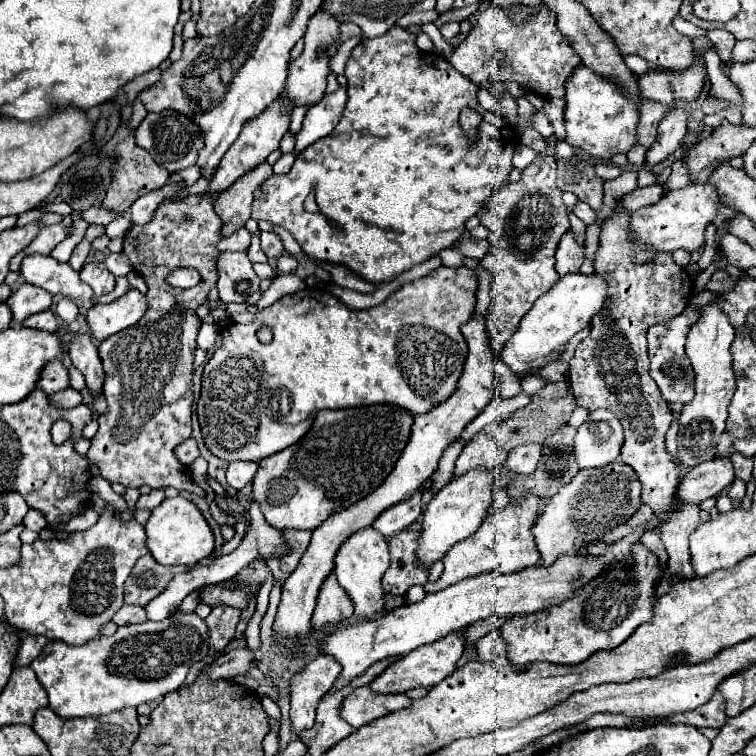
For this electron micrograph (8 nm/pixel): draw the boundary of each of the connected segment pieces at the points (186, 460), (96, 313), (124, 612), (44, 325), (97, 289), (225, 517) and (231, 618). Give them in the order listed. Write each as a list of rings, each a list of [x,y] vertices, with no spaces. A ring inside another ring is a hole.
[[[190,437],[190,439],[186,439],[184,443],[180,443],[178,447],[176,447],[176,457],[184,463],[184,465],[190,465],[200,453],[198,453],[198,445],[196,445],[196,441]]]
[[[130,289],[126,295],[116,299],[108,305],[92,305],[86,313],[86,321],[90,327],[90,335],[94,343],[102,343],[110,335],[132,327],[140,321],[140,317],[146,313],[146,295],[142,295],[136,289]]]
[[[122,605],[112,621],[116,625],[130,625],[130,623],[144,623],[146,621],[146,611],[142,607],[136,607],[136,605]]]
[[[44,311],[44,313],[36,313],[36,315],[30,315],[28,319],[22,321],[24,327],[34,327],[34,329],[42,329],[42,331],[50,331],[54,333],[58,329],[56,325],[56,317],[52,311]]]
[[[86,263],[80,271],[80,279],[88,283],[94,289],[94,299],[98,299],[102,293],[110,293],[114,289],[114,275],[108,271],[108,267],[100,263]]]
[[[210,501],[210,511],[212,511],[212,517],[214,517],[220,525],[234,525],[234,523],[236,523],[236,519],[234,519],[230,513],[222,513],[214,501]]]
[[[218,605],[212,607],[212,613],[206,617],[206,623],[210,627],[210,647],[216,651],[222,651],[236,633],[236,625],[240,621],[240,609]]]

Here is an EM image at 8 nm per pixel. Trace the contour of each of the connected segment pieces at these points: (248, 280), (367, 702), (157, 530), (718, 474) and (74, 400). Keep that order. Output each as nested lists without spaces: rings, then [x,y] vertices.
[[[220,253],[216,261],[218,291],[224,303],[244,303],[258,291],[260,279],[256,277],[246,253]]]
[[[370,687],[354,689],[348,699],[342,703],[342,717],[354,727],[362,727],[378,717],[384,717],[386,713],[394,713],[398,709],[410,707],[412,699],[408,699],[404,693],[394,695],[378,695],[372,693]]]
[[[182,495],[174,499],[164,499],[150,515],[150,519],[144,525],[146,529],[146,547],[150,555],[160,565],[186,565],[194,567],[200,559],[208,557],[214,551],[214,535],[198,511],[198,507],[184,499]]]
[[[714,459],[700,463],[680,479],[674,499],[682,505],[700,505],[702,501],[720,495],[734,481],[734,471],[730,459]]]
[[[68,387],[68,389],[64,389],[64,391],[54,393],[54,395],[50,397],[50,401],[52,401],[54,405],[58,405],[58,407],[76,407],[76,405],[82,403],[82,395],[80,395],[80,391]]]

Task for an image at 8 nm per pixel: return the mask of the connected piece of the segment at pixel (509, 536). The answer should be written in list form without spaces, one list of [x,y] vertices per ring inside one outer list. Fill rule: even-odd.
[[[528,493],[524,497],[524,503],[508,503],[500,511],[488,511],[484,517],[484,523],[478,527],[474,535],[468,539],[456,543],[448,555],[444,555],[444,573],[436,583],[426,583],[424,589],[440,591],[444,587],[450,587],[452,583],[458,583],[464,577],[474,577],[486,571],[498,571],[498,573],[516,573],[522,569],[528,569],[532,565],[538,565],[540,551],[532,537],[532,525],[536,523],[538,515],[544,509],[544,501],[536,497],[534,493]]]

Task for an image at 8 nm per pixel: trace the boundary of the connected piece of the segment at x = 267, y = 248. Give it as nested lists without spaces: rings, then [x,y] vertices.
[[[260,233],[262,239],[262,251],[270,257],[270,259],[278,259],[280,255],[284,255],[284,245],[280,241],[280,237],[276,233]]]

